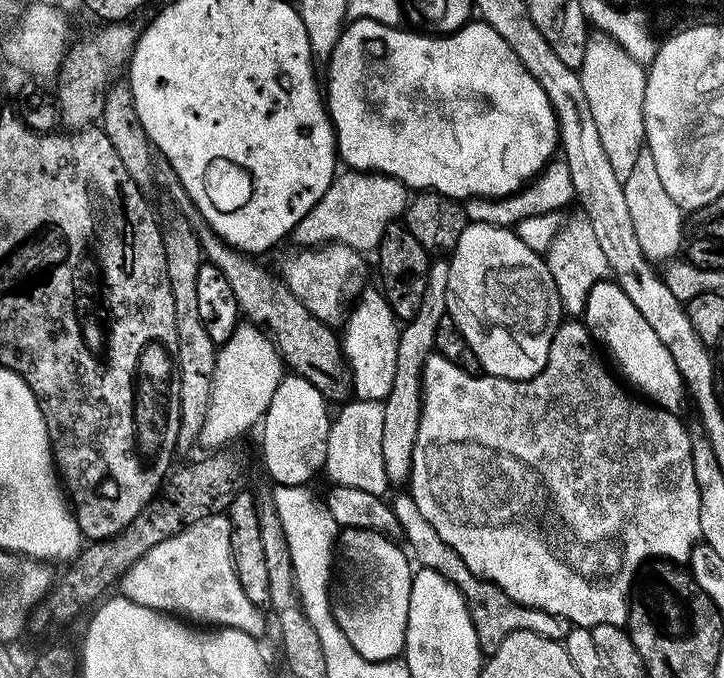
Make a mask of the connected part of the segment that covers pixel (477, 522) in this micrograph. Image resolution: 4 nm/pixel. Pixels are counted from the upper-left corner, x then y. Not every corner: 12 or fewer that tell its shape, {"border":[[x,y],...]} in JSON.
{"border":[[561,315],[505,381],[423,360],[420,514],[588,616],[700,488],[680,411]]}

